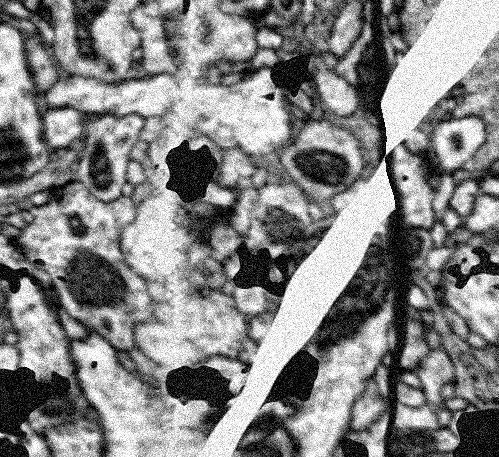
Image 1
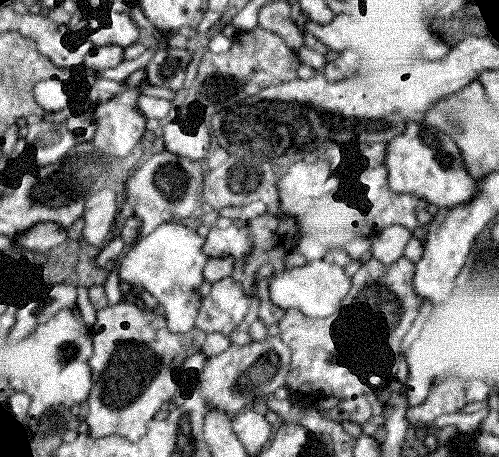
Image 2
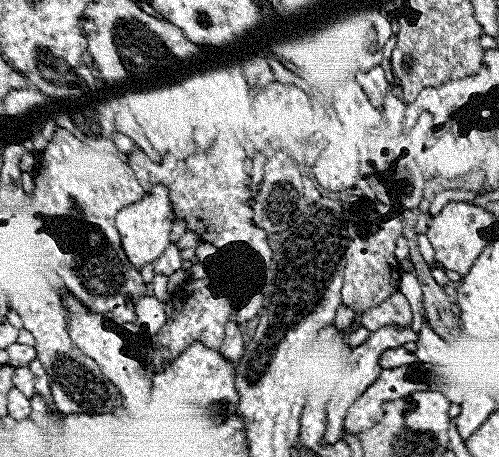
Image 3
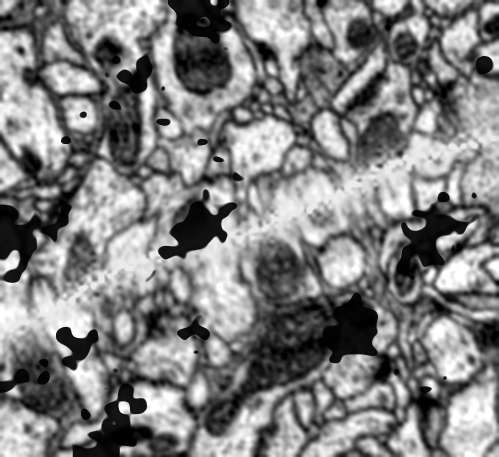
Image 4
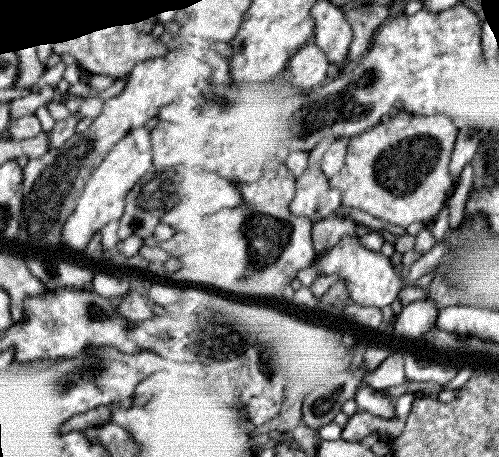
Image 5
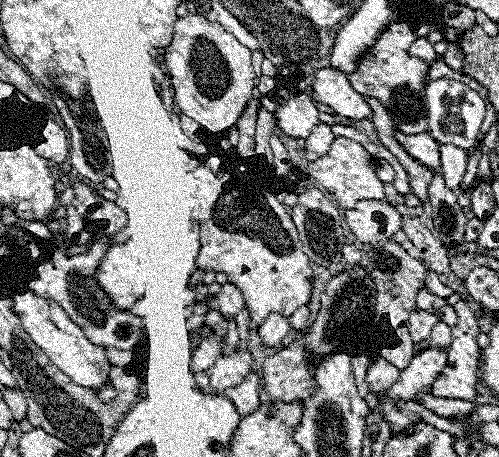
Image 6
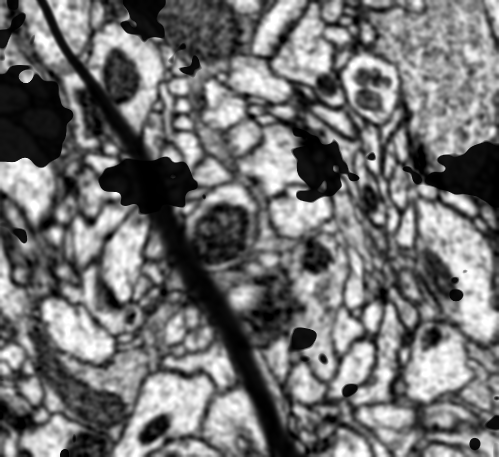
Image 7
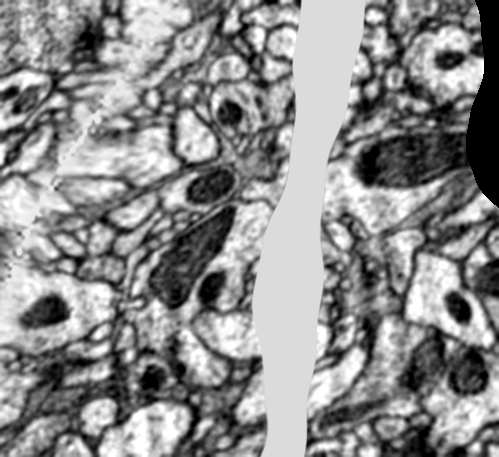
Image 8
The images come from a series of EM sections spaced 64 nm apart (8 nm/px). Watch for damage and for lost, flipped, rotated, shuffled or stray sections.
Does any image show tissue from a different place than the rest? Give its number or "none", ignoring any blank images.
none

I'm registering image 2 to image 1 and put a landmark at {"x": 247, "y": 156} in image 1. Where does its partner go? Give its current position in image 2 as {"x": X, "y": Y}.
{"x": 202, "y": 233}

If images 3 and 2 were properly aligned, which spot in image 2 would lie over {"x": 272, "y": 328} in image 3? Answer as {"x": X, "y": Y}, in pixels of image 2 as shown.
{"x": 351, "y": 129}

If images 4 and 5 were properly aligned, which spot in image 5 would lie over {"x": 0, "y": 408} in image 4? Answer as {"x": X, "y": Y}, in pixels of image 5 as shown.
{"x": 4, "y": 181}

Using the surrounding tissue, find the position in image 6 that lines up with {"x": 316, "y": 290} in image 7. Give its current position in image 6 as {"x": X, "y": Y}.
{"x": 387, "y": 289}

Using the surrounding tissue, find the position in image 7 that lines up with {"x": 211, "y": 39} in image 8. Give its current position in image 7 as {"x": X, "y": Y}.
{"x": 379, "y": 267}

